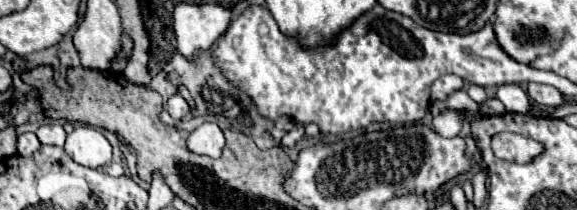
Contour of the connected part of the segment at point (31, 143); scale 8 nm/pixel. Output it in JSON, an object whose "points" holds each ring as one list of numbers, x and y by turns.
{"points":[[31,132,19,134,19,138,17,138,17,150,19,150,19,154,21,154,21,156,35,154,35,152,39,150,39,146,41,146,39,138,37,138,35,134,31,134]]}

